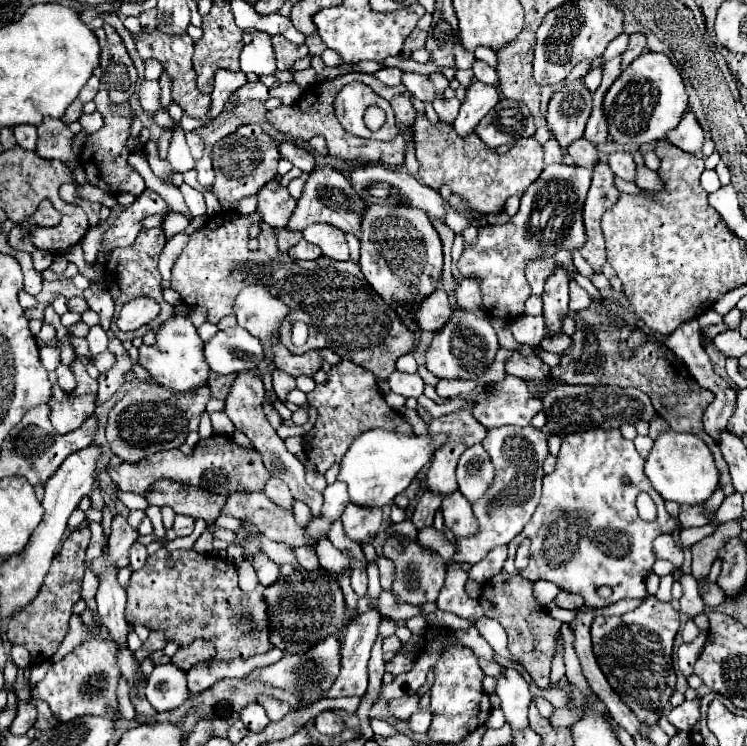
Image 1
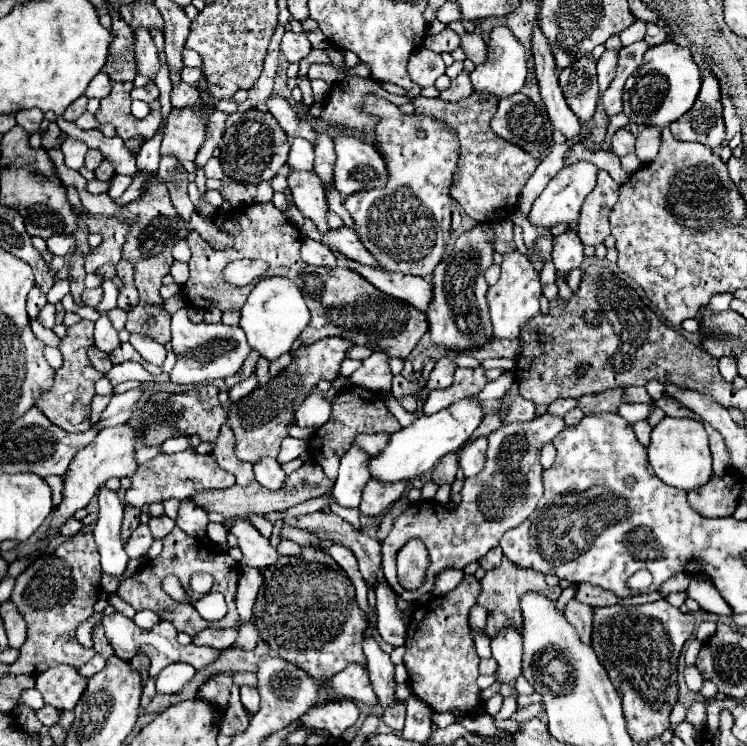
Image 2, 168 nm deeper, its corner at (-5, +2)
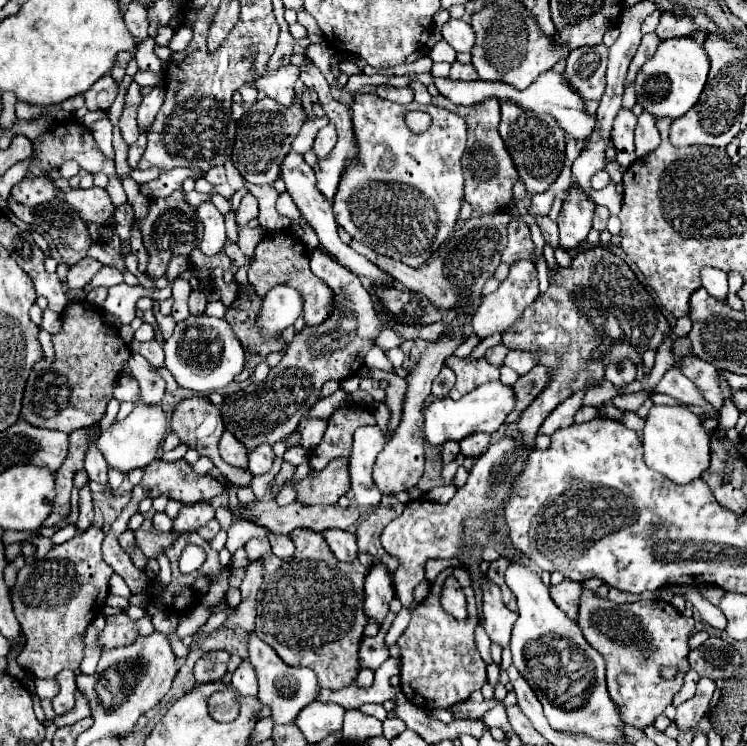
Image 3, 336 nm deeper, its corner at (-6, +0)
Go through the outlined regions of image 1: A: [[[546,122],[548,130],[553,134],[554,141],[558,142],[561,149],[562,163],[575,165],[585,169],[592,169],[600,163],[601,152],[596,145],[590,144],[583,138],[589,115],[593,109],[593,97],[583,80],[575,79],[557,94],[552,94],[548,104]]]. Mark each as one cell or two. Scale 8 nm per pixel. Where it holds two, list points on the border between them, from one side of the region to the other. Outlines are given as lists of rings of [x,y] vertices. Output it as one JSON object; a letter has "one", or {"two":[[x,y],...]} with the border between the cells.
{"A":{"two":[[582,138],[579,137],[567,149],[568,155],[574,164]]}}

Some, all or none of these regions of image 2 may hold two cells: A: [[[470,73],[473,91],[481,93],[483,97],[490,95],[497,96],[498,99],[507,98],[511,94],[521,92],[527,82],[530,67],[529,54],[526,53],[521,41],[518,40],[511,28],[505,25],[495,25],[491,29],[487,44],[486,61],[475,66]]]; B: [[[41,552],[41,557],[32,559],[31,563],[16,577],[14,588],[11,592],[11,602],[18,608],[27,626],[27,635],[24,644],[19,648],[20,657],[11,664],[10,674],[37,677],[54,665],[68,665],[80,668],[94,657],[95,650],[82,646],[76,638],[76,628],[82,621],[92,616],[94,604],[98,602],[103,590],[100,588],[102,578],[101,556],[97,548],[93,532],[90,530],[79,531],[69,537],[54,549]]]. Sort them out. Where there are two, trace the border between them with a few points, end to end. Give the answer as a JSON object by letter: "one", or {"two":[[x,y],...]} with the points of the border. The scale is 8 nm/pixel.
{"A":"one","B":"one"}

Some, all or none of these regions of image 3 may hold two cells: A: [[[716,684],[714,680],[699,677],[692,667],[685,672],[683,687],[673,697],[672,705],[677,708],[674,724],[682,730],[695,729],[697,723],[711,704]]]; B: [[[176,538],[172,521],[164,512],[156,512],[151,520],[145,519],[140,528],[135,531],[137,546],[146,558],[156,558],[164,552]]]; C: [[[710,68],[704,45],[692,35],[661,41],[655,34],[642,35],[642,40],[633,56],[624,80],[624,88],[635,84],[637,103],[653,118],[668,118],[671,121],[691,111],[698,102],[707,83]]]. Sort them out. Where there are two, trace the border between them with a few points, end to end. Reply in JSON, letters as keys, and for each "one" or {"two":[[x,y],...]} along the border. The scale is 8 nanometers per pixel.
{"A":{"two":[[700,677],[696,682],[694,693],[676,707]]},"B":{"two":[[151,519],[151,525],[155,529],[162,532],[172,531]]},"C":{"two":[[662,41],[638,70],[634,77],[634,83]]}}

